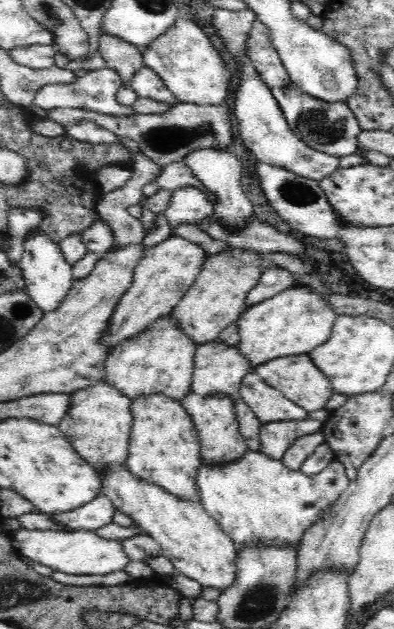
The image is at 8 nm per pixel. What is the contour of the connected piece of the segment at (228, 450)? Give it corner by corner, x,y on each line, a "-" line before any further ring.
222,395
222,415
216,417
216,429
202,431
201,457
209,465
232,463
242,459
248,446
239,432
234,399

